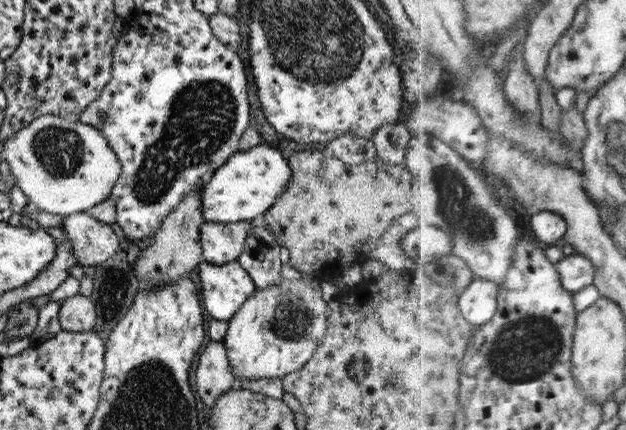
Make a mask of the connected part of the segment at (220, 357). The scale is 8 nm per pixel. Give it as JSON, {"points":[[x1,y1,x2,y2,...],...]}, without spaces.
{"points":[[208,342,194,368,194,388,207,408,212,408,218,396,234,386,225,351,223,342]]}

